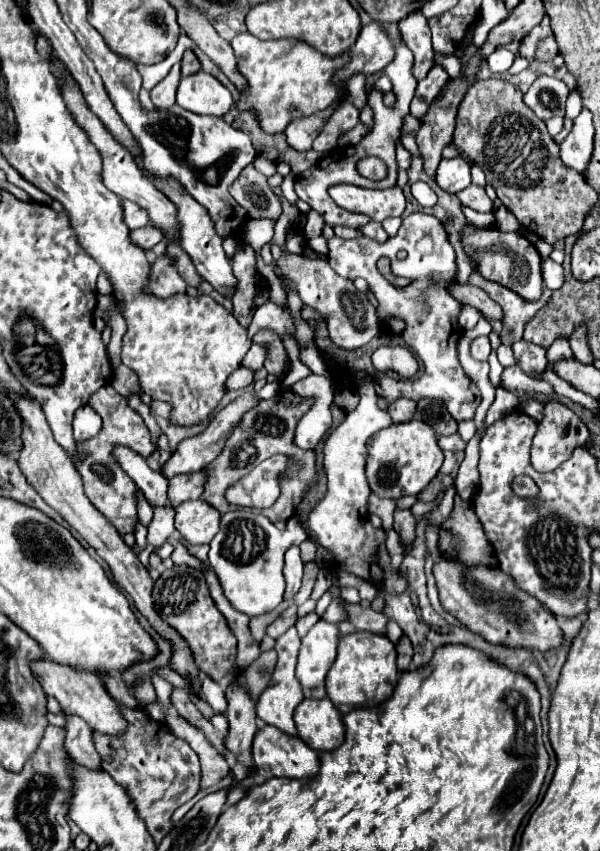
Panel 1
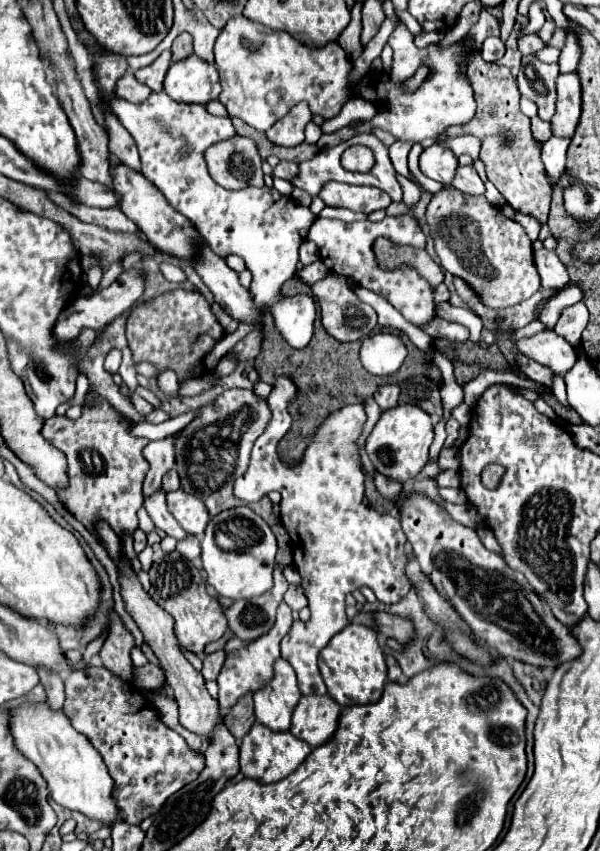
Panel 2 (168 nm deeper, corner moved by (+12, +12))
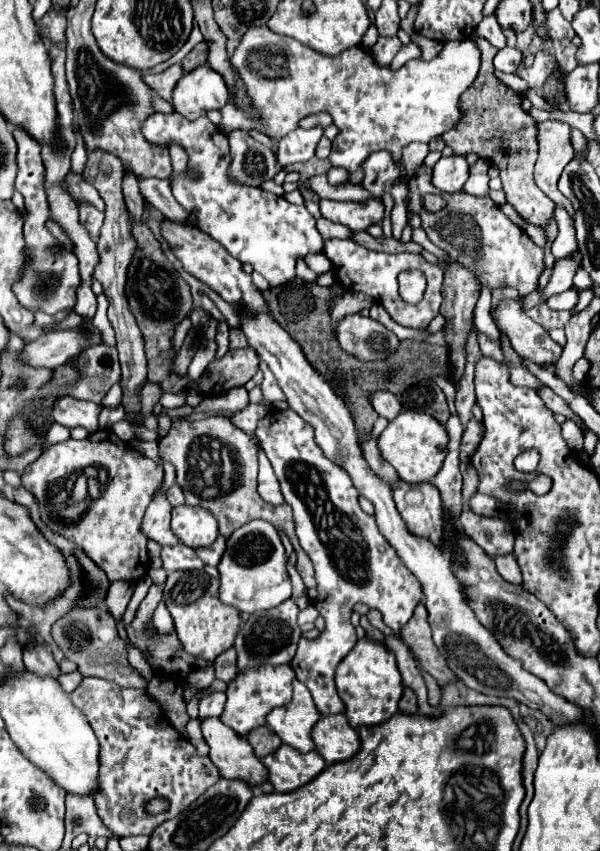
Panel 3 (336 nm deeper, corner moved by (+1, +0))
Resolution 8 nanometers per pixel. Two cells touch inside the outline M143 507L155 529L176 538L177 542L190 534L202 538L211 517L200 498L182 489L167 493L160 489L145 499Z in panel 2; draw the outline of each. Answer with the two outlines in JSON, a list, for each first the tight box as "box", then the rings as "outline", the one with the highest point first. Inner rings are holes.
[{"box":[143,489,188,542],"outline":[[[160,489],[150,498],[145,499],[143,507],[147,510],[157,531],[164,531],[166,535],[176,538],[177,542],[184,540],[188,536],[188,533],[184,531],[184,528],[181,528],[168,510],[164,490]]]},{"box":[166,489,211,537],"outline":[[[178,489],[166,493],[166,505],[172,517],[188,535],[203,537],[211,516],[200,498]]]}]

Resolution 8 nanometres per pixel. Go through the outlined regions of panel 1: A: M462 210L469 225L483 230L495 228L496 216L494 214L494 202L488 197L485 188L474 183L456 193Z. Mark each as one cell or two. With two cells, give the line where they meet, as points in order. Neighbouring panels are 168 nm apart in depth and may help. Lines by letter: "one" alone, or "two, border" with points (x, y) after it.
A: two, border (462, 205), (479, 212), (493, 211)

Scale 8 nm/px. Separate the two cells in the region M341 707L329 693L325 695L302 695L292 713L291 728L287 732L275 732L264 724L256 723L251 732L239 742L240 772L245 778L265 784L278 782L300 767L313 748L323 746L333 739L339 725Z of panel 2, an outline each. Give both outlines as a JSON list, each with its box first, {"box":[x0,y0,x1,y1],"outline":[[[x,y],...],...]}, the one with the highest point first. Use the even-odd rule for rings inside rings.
[{"box":[291,693,341,748],"outline":[[[329,693],[302,695],[291,719],[291,734],[308,742],[312,748],[323,746],[333,739],[339,725],[341,707]]]},{"box":[239,723,312,784],"outline":[[[256,723],[251,732],[239,742],[240,772],[245,778],[256,779],[265,784],[278,782],[296,771],[312,750],[311,744],[300,740],[290,731],[275,732],[264,724]]]}]

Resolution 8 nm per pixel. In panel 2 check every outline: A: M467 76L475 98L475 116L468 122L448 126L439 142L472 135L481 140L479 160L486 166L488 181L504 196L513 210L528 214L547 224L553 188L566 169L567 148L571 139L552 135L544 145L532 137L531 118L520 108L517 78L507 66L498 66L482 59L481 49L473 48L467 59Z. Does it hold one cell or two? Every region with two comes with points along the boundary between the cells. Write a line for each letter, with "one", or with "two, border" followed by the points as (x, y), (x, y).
A: two, border (541, 145), (541, 162), (547, 175), (547, 181), (552, 188)

